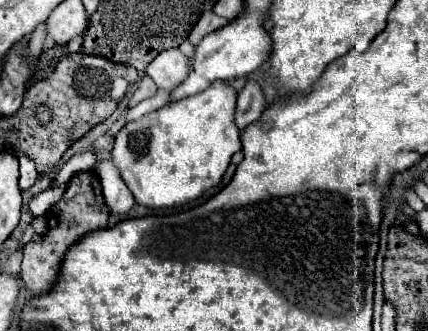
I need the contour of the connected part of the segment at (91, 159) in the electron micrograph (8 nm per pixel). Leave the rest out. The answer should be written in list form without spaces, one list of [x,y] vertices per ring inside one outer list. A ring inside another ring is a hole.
[[[81,153],[81,155],[75,155],[69,163],[65,163],[57,175],[57,179],[51,181],[51,187],[61,187],[65,185],[73,173],[77,171],[91,171],[95,167],[95,155],[93,153]]]

